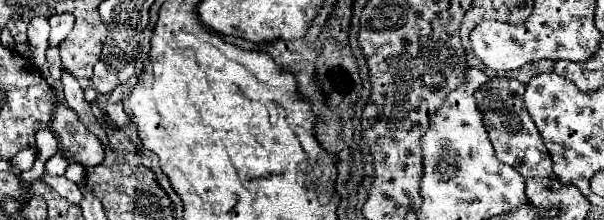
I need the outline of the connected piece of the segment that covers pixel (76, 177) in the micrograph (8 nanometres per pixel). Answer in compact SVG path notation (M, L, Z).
M71 163L71 165L67 167L67 171L65 171L65 177L81 187L83 181L85 181L85 167L83 167L81 163Z

